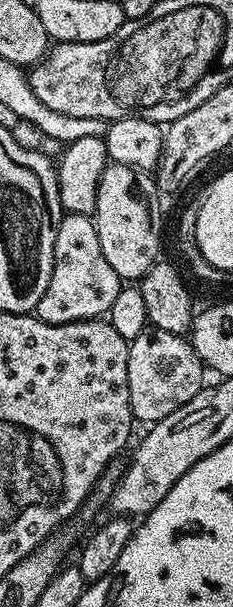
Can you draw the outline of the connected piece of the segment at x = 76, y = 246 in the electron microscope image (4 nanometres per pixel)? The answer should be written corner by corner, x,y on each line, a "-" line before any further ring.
63,213
56,232
52,276
36,307
38,319
48,324
68,324
102,318
109,315
112,300
116,300
116,292
120,292
123,285
123,279
118,277
112,264
108,264
104,251
100,249
100,236
94,227
93,217

